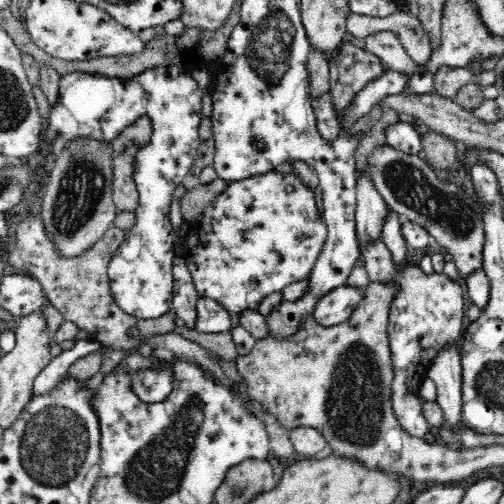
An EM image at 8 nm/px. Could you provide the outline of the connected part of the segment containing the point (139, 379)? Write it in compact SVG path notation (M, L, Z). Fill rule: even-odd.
M170 365L146 367L129 372L131 389L140 400L156 403L168 398L174 384L174 369Z

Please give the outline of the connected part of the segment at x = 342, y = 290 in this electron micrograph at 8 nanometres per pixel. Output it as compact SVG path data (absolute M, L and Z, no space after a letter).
M349 285L334 288L316 302L312 315L324 327L342 324L360 304L364 291L366 288L352 288Z

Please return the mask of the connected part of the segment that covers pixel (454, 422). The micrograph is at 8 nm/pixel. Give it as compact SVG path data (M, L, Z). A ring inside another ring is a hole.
M456 344L438 352L426 376L435 382L437 403L442 407L448 425L457 429L463 424L462 416L462 373L460 352Z

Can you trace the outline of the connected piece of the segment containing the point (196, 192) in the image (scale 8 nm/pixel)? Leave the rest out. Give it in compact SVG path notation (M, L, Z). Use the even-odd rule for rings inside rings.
M216 177L216 180L206 184L200 184L192 190L185 191L180 198L181 212L184 221L191 221L193 217L202 213L204 206L212 202L221 192L224 192L230 182Z

